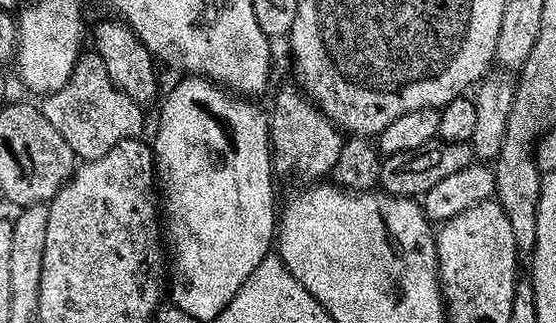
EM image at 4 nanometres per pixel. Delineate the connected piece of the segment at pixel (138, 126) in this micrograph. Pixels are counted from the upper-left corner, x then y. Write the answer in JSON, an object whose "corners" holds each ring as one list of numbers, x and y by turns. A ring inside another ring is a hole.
{"corners":[[96,51,86,52,77,60,77,66,73,72,69,85,63,92,56,94,55,101,69,117,81,109,81,129,64,130,65,138,74,151,81,151,84,145,89,145,94,141,97,145,105,145,106,150,111,150,124,141,135,141,142,136,145,129,146,110,135,104,127,95,123,95,111,83,111,75,107,75,107,63,99,59]]}

